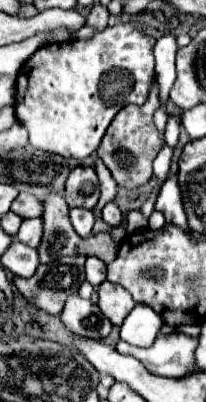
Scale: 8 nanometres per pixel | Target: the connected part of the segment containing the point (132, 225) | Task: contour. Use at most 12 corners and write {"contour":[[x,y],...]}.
{"contour":[[129,211],[127,233],[147,229],[141,211]]}

